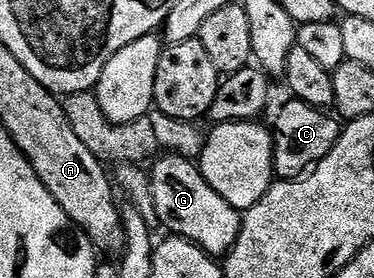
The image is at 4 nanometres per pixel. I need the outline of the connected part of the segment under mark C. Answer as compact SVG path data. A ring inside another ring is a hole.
M289 99L271 124L274 174L283 181L296 181L306 176L327 156L331 147L335 147L342 128L342 122L332 112L316 109L301 100Z

